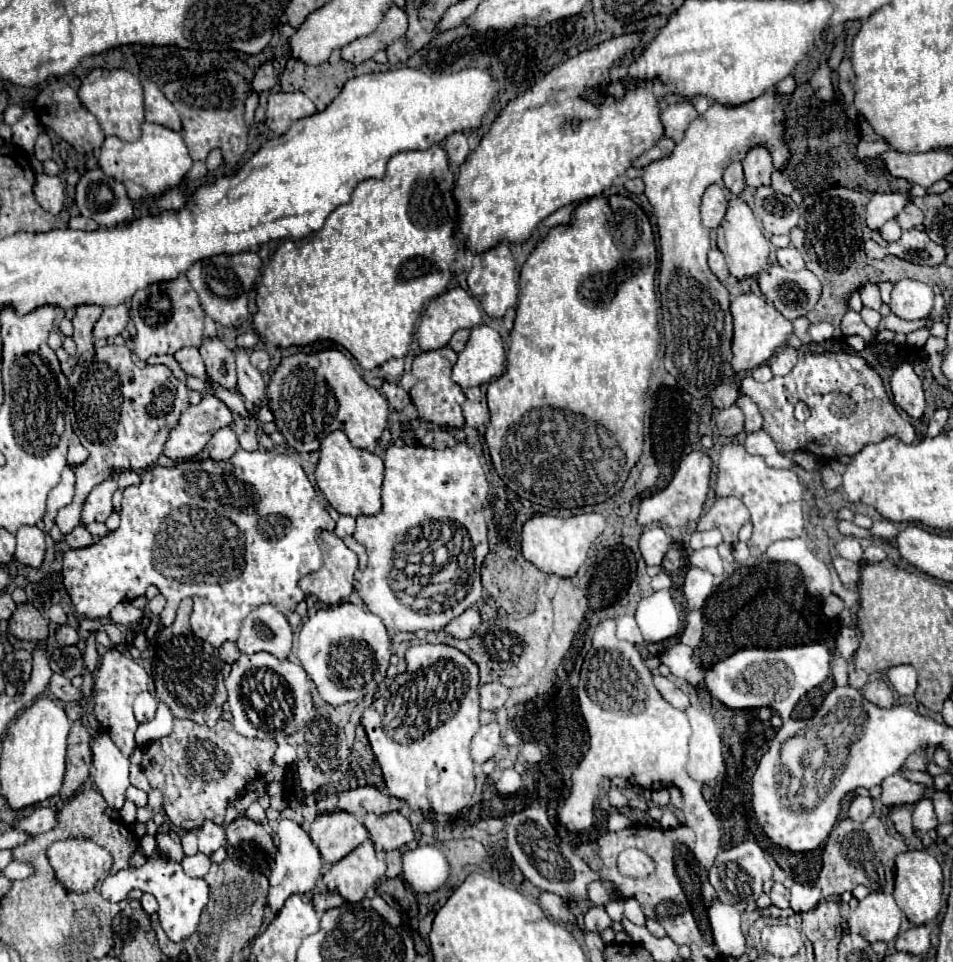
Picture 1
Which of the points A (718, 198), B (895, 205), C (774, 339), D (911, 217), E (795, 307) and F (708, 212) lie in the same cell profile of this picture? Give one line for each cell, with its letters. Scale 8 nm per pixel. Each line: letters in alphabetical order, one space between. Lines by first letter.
A F
B
C
D
E

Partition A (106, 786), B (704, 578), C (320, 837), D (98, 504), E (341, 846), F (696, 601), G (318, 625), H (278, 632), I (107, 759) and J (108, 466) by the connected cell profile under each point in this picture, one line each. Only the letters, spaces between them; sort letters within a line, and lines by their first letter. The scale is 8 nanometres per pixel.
A I
B F
C E
D
G
H
J

